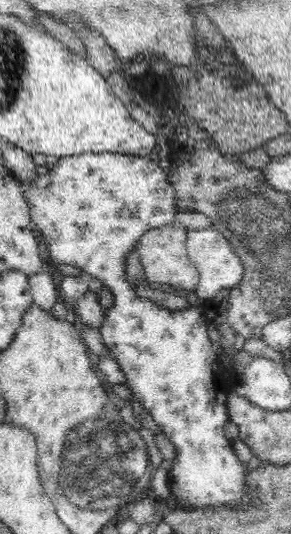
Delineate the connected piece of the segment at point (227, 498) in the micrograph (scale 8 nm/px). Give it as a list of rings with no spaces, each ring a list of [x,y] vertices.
[[[112,152],[76,153],[50,159],[47,164],[50,169],[46,173],[20,185],[31,221],[40,230],[38,237],[44,239],[49,258],[54,263],[78,267],[85,277],[100,279],[113,293],[113,304],[105,312],[101,335],[109,349],[108,354],[114,356],[126,374],[126,384],[130,386],[133,399],[144,405],[151,421],[157,423],[160,432],[176,446],[176,457],[168,475],[171,493],[178,499],[180,507],[186,510],[208,506],[228,506],[235,510],[253,504],[253,497],[247,493],[247,475],[250,472],[234,454],[234,442],[225,436],[224,428],[230,419],[227,396],[220,390],[225,381],[224,368],[214,349],[214,337],[201,306],[169,310],[146,301],[126,280],[124,257],[139,243],[140,237],[150,229],[176,220],[176,191],[168,174],[149,156],[132,157]]]

